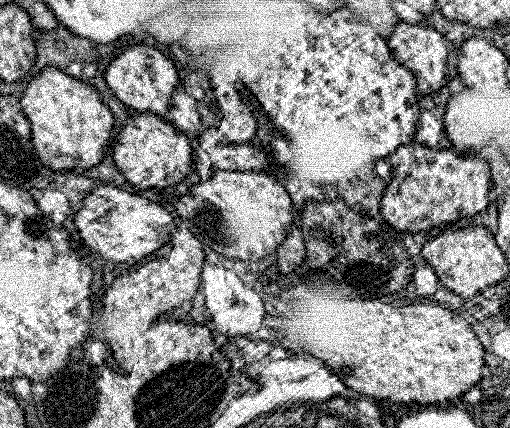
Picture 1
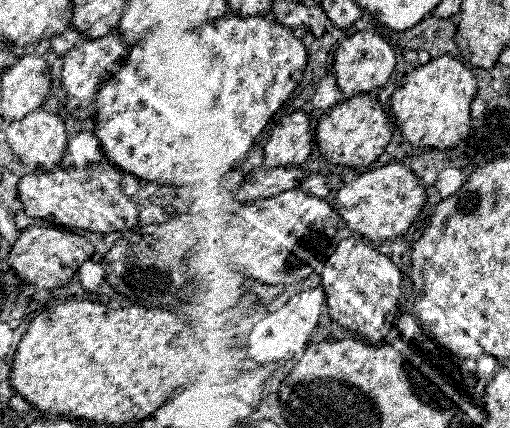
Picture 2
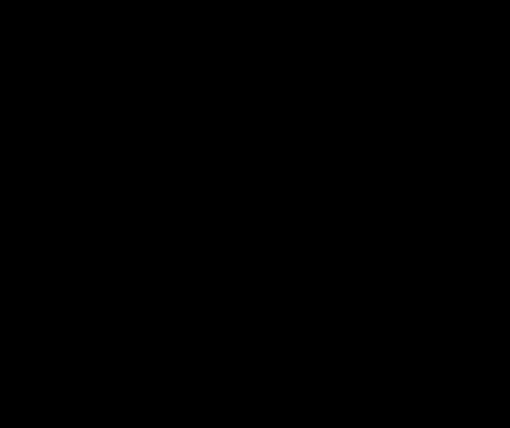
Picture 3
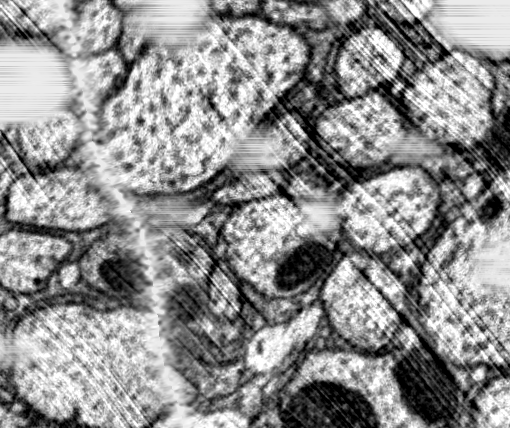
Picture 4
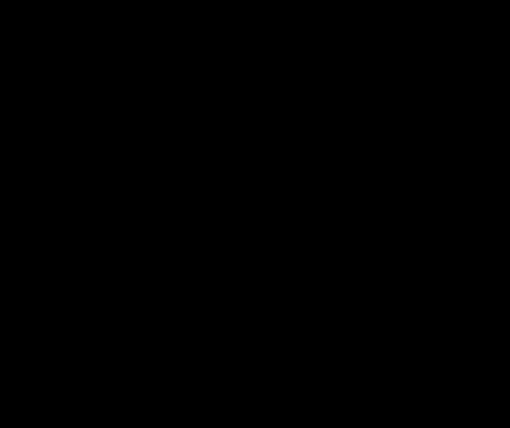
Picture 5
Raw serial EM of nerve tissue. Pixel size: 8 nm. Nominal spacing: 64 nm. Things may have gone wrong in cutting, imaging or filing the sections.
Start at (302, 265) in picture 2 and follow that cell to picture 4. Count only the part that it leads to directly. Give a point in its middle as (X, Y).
(276, 244)

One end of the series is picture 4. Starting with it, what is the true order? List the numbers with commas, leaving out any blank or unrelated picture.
4, 2, 1

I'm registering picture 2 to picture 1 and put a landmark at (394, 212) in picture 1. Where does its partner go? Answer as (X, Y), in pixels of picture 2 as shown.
(124, 219)

